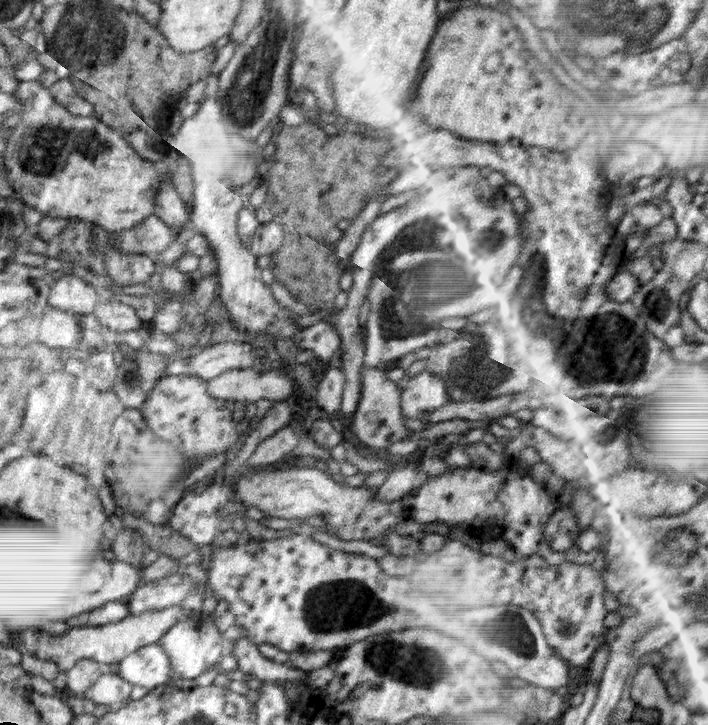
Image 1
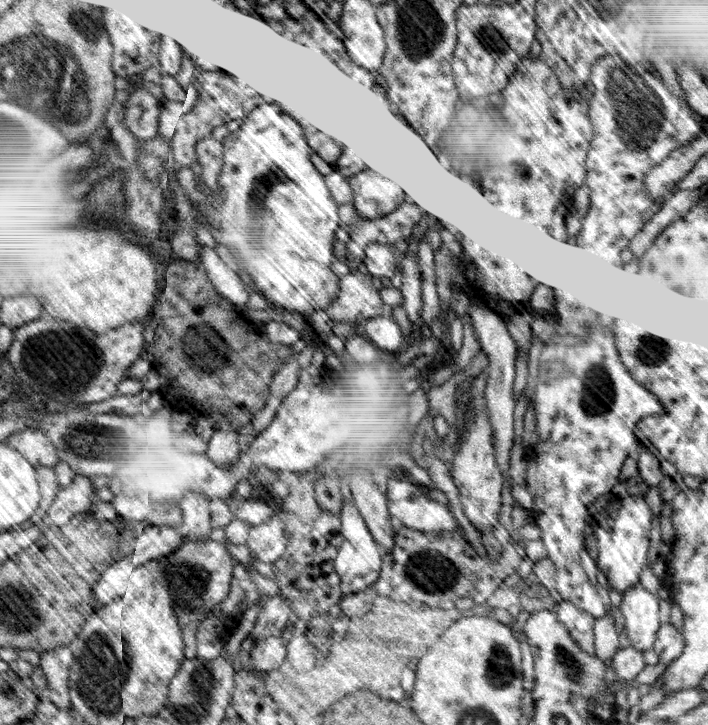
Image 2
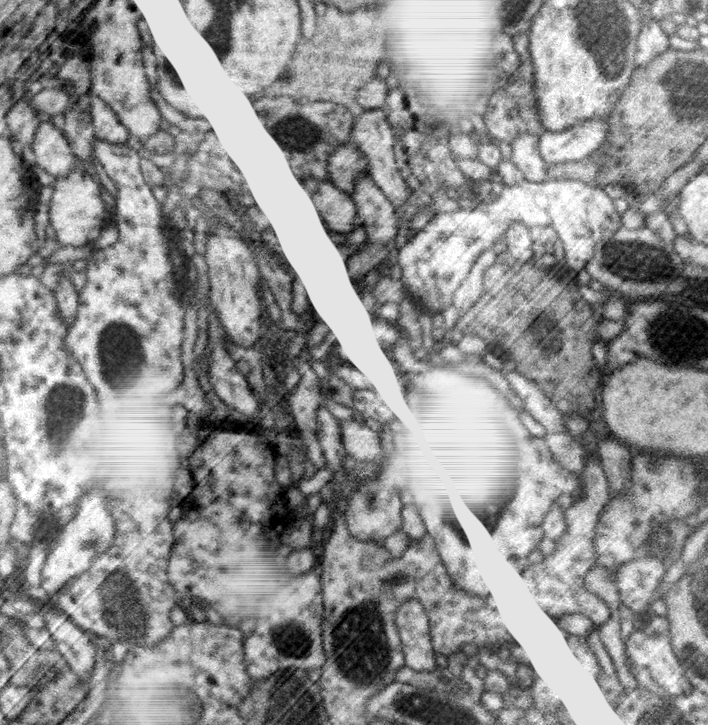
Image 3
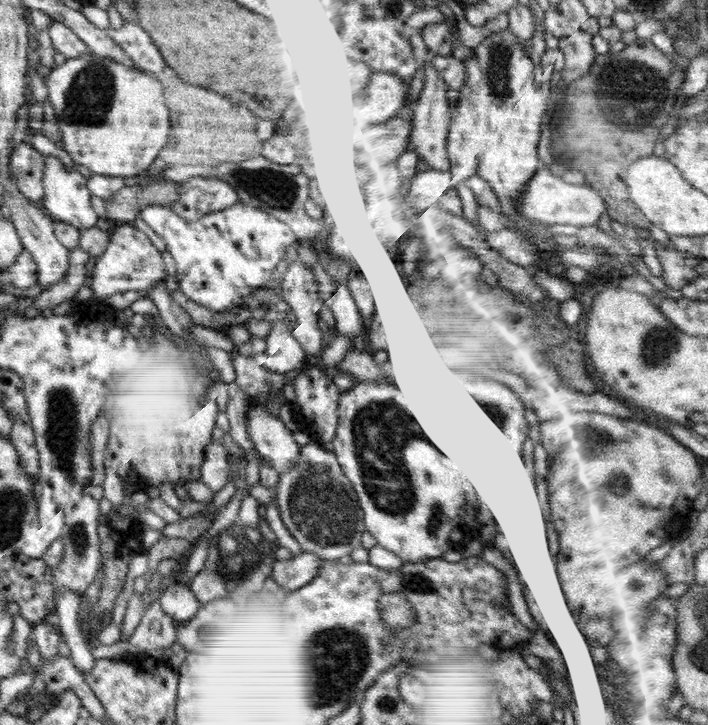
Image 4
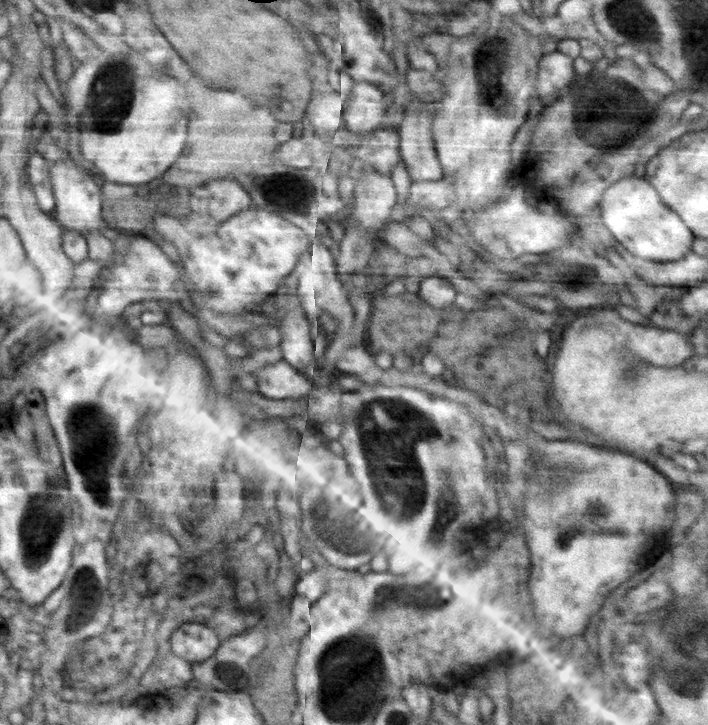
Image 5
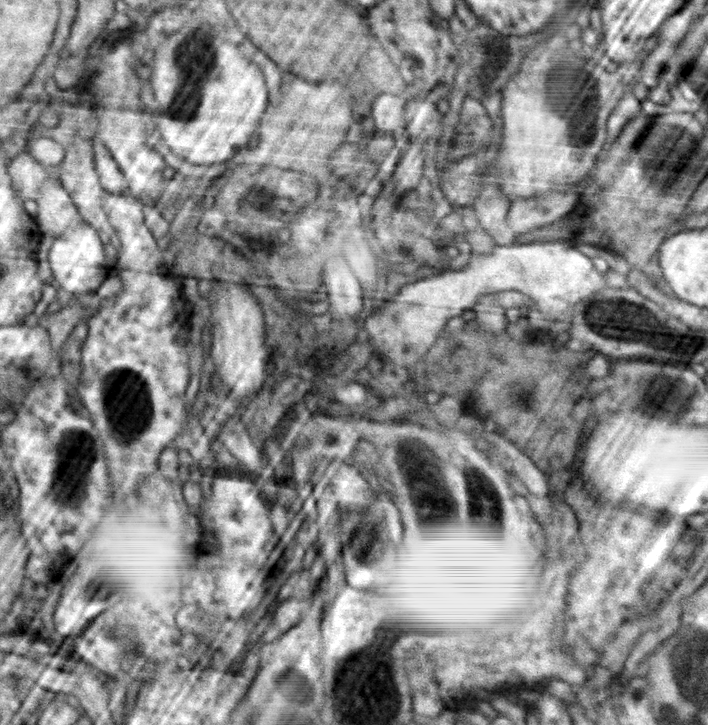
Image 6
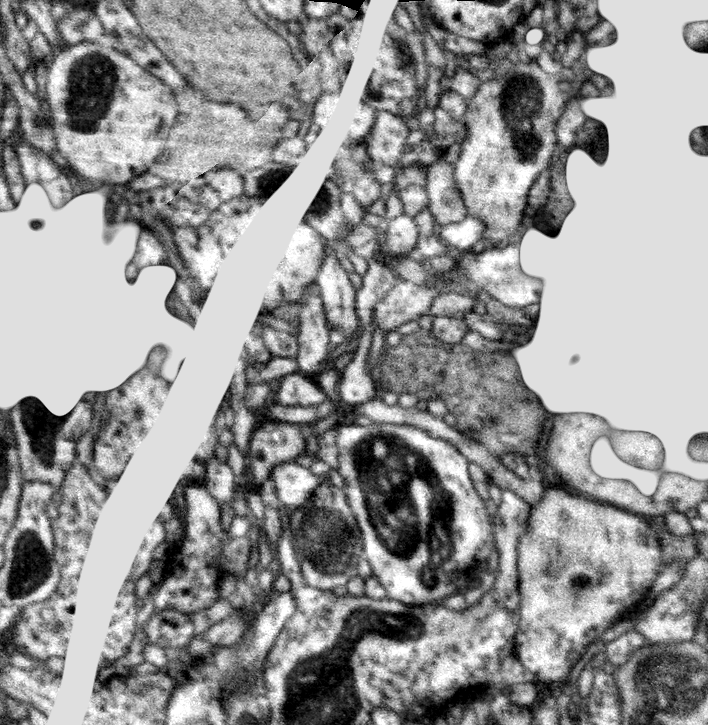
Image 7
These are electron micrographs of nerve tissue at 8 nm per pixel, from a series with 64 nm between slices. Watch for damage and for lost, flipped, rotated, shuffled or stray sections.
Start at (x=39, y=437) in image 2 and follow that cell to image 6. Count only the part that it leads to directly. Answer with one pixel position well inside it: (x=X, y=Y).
(x=700, y=319)

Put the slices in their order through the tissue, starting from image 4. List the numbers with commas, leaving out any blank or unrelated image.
4, 5, 7, 1, 6, 3, 2

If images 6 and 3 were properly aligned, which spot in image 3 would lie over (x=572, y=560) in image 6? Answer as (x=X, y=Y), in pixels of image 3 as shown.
(x=595, y=498)

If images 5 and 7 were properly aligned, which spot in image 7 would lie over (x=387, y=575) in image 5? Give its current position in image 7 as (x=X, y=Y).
(x=362, y=599)

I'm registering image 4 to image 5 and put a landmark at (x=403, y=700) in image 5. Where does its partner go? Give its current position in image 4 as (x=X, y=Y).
(x=394, y=685)

